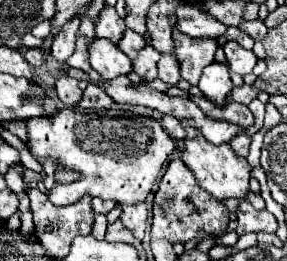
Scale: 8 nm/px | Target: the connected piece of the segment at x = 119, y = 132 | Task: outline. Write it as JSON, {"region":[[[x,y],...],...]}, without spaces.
{"region":[[[71,108],[59,110],[51,118],[27,120],[29,142],[27,148],[39,158],[61,160],[59,168],[79,170],[83,178],[73,184],[55,184],[47,196],[57,206],[77,202],[81,196],[99,196],[119,204],[137,204],[153,192],[155,182],[163,166],[169,164],[169,156],[177,152],[175,140],[163,130],[163,126],[149,118],[125,110],[101,110],[81,114]]]}

